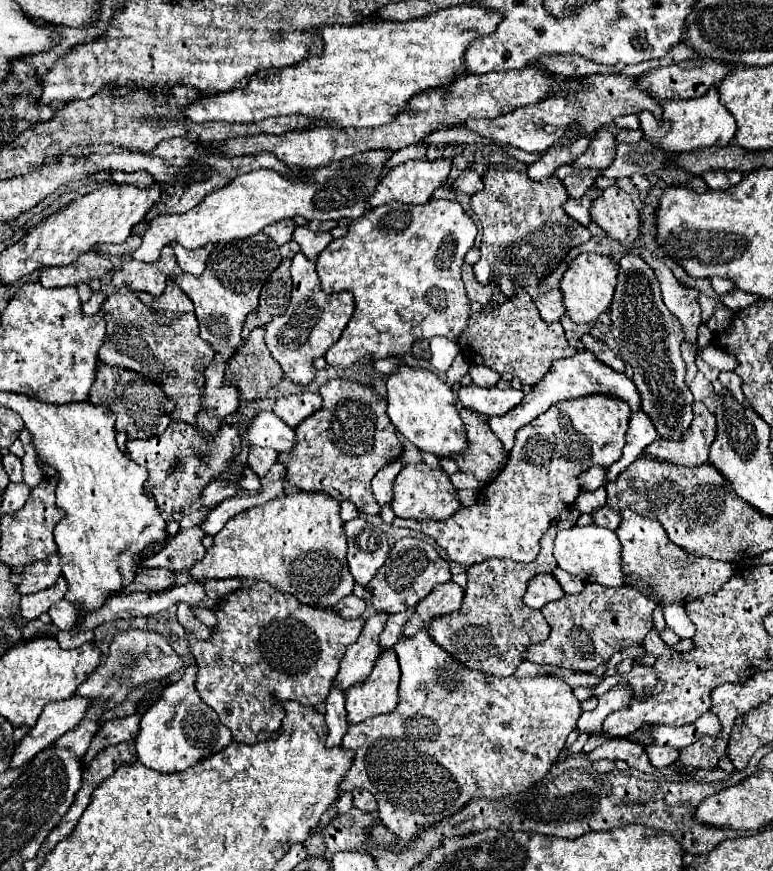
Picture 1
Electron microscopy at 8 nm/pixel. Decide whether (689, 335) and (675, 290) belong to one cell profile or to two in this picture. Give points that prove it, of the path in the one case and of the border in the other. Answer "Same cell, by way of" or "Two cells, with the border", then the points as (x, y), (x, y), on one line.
Same cell, by way of (681, 313)

